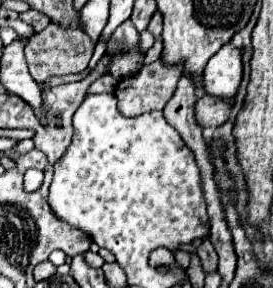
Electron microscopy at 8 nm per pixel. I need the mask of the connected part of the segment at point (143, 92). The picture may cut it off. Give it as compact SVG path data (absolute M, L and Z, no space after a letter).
M163 58L143 66L137 74L119 80L115 96L123 116L139 116L141 112L163 110L175 94L183 74L183 64L165 64Z

